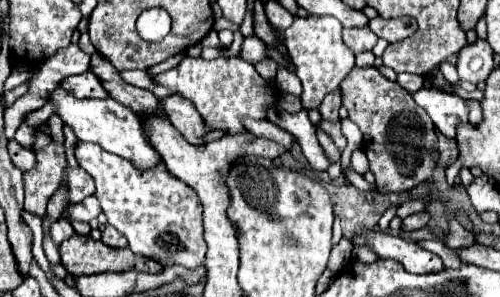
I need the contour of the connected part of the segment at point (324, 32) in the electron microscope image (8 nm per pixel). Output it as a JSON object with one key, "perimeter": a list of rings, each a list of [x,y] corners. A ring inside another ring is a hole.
{"perimeter":[[[297,17],[289,29],[283,31],[285,47],[293,63],[297,65],[297,77],[303,85],[303,109],[315,109],[321,105],[323,97],[337,89],[341,79],[355,67],[355,55],[347,49],[341,39],[343,25],[333,17]]]}

